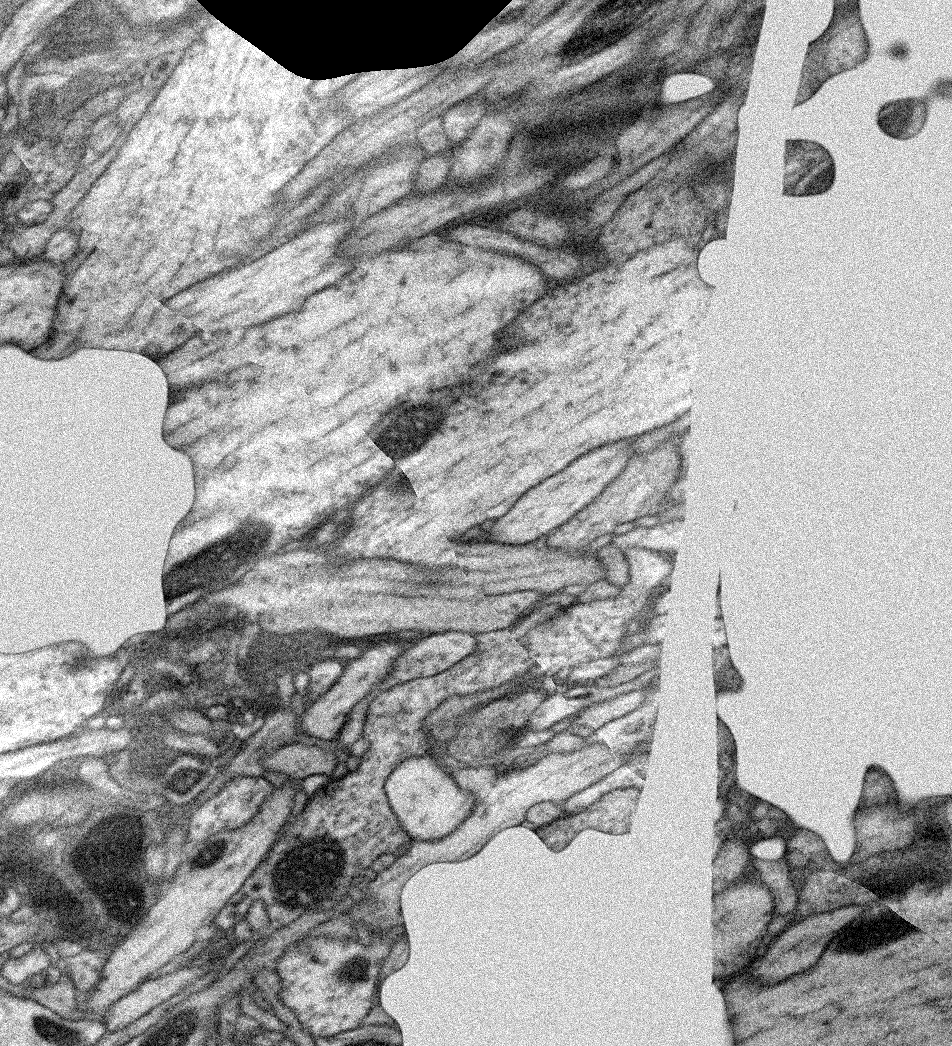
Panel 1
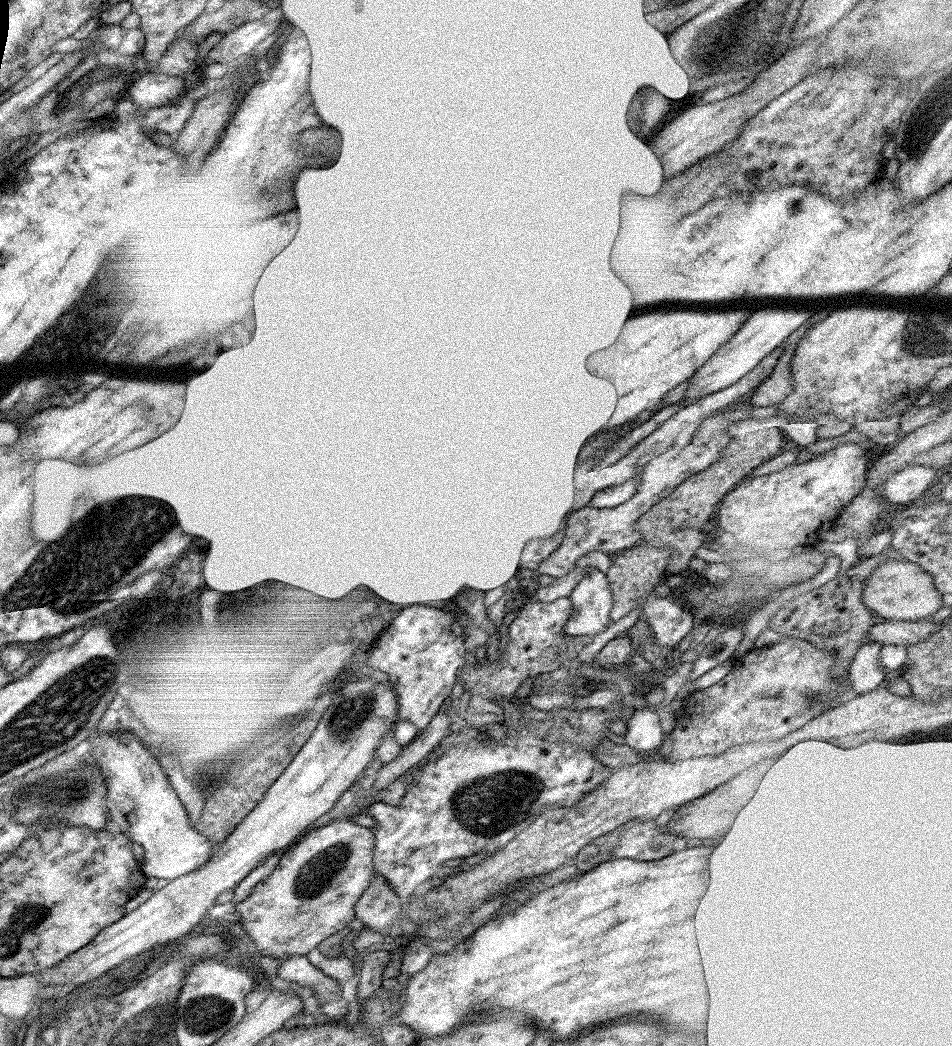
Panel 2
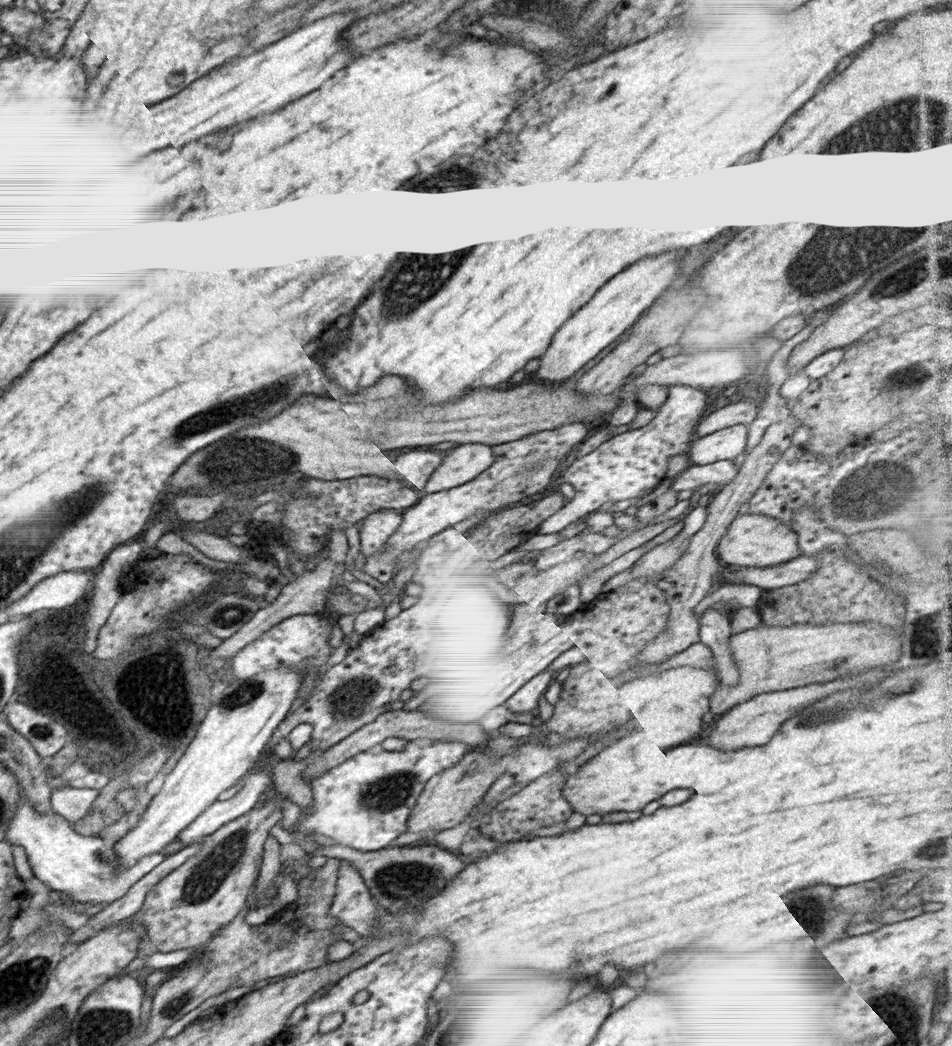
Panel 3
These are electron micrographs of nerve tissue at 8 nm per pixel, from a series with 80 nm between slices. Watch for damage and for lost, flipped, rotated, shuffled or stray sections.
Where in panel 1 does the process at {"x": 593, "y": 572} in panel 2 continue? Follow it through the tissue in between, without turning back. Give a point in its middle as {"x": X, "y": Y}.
{"x": 428, "y": 802}

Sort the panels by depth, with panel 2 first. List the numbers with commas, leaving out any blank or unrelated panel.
2, 3, 1

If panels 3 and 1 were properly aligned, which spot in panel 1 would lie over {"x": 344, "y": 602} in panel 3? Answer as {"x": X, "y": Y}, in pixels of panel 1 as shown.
{"x": 293, "y": 766}

